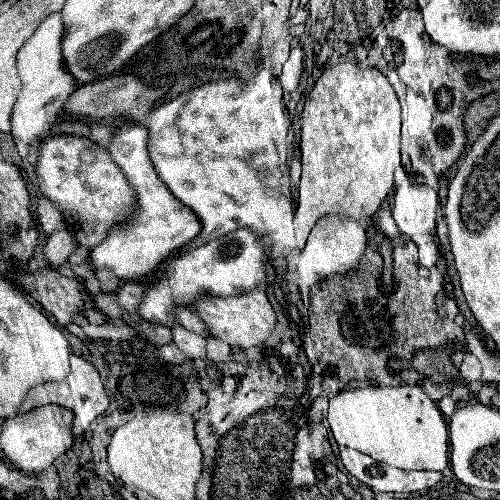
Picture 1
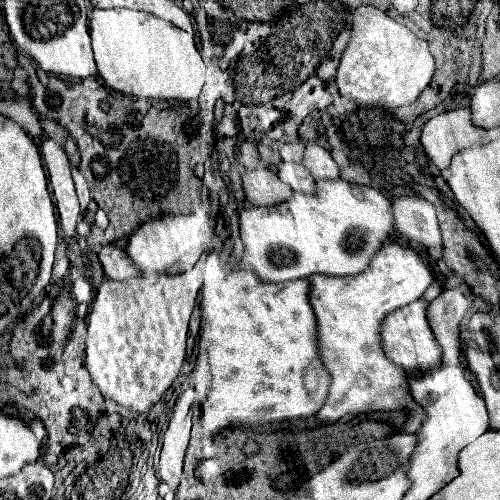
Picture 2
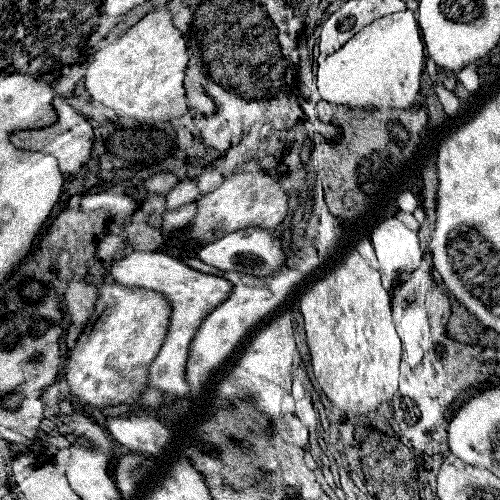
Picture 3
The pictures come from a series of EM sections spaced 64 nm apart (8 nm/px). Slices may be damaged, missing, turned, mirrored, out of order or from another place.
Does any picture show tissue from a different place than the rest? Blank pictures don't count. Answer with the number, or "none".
none

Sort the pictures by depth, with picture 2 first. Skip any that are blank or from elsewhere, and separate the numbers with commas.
2, 1, 3

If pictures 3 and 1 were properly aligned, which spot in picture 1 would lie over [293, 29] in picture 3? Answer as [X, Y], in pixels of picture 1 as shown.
[315, 475]

